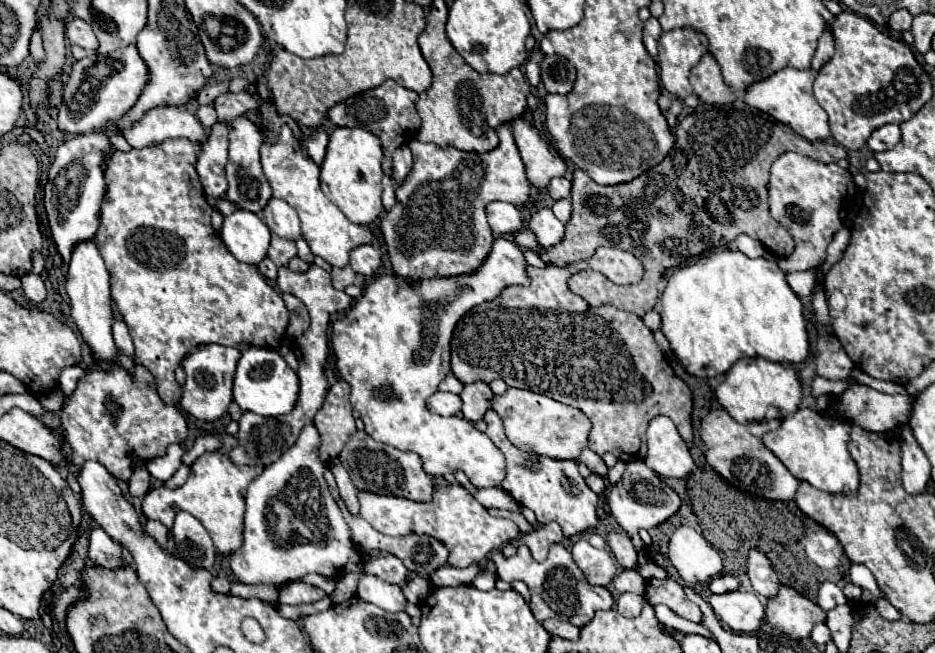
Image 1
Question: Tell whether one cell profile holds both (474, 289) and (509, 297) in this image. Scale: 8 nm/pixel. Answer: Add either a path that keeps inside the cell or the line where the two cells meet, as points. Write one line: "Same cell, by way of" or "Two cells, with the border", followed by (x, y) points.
Two cells, with the border (456, 324), (472, 308), (496, 298), (506, 286), (525, 285), (525, 283), (528, 283), (529, 278), (527, 273), (525, 273), (527, 265)

